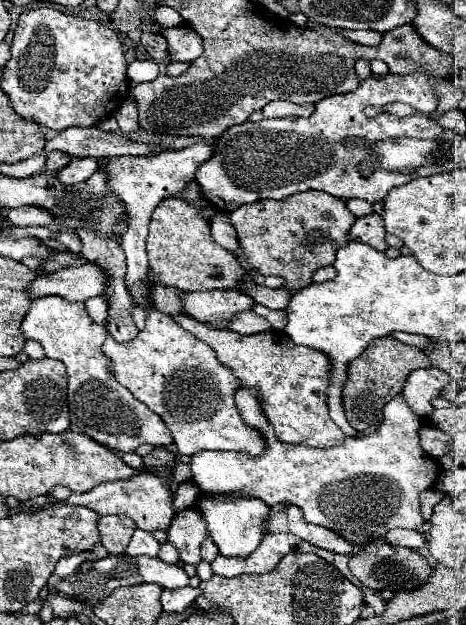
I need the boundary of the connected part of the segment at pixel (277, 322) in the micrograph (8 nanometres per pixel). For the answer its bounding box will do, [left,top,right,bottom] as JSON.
[254,303,288,331]

